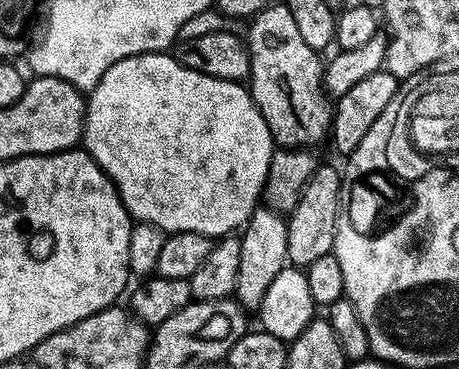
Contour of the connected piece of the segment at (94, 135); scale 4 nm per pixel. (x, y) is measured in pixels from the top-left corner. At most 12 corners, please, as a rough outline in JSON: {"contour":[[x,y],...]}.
{"contour":[[114,63],[82,145],[133,222],[248,224],[274,152],[241,82]]}

